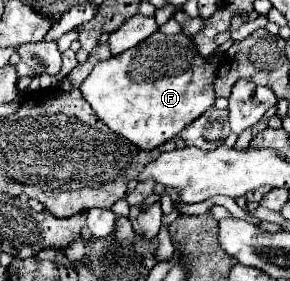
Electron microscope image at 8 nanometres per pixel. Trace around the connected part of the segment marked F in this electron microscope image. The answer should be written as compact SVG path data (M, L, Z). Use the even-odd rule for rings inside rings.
M153 34L145 42L119 56L99 62L81 86L83 98L113 132L141 150L153 150L175 138L187 124L199 118L215 102L215 66L205 60L185 34ZM171 70L183 70L171 76Z

